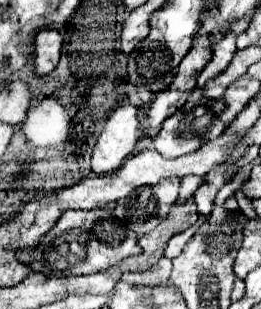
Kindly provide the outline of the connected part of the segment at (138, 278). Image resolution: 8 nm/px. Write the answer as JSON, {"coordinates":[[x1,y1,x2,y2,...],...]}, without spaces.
{"coordinates":[[160,259,150,271,144,273,124,273,122,280,127,283,136,283,136,285,158,285,162,281,168,281,170,275,170,261]]}

